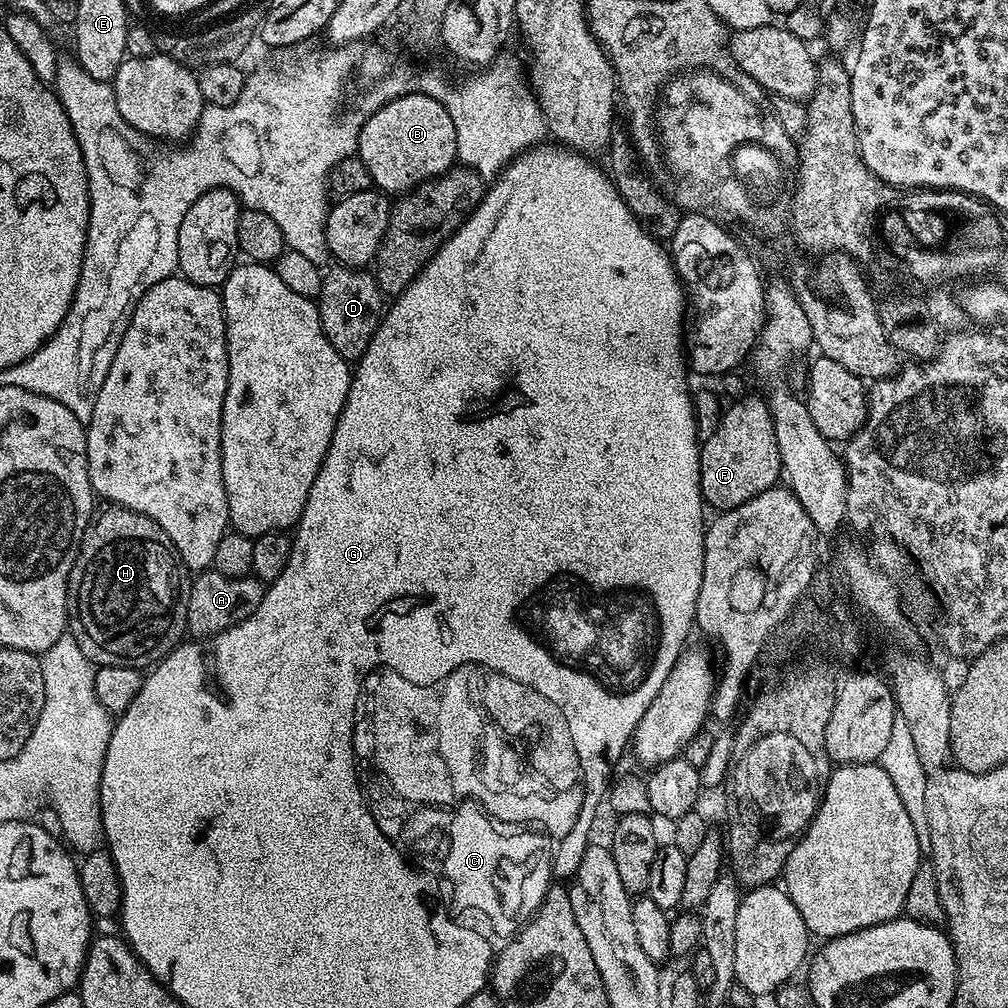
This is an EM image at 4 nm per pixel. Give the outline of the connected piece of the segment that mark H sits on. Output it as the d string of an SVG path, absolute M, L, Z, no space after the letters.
M104 506L101 512L99 509L86 526L84 537L80 543L80 553L76 556L72 573L68 575L68 628L71 636L78 642L78 646L82 646L82 654L86 654L86 658L96 666L130 666L141 670L163 660L186 636L188 605L184 576L186 577L186 569L180 563L180 556L176 553L176 548L170 542L170 538L166 538L166 530L162 530L162 526L158 526L158 522L146 518L146 514L138 514L129 508Z

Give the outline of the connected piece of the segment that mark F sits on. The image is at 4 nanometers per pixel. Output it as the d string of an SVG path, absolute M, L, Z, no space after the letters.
M763 395L744 396L721 415L718 430L703 441L700 449L700 492L705 505L715 510L737 508L742 502L750 502L750 498L777 487L781 476L778 438L774 438L767 399Z

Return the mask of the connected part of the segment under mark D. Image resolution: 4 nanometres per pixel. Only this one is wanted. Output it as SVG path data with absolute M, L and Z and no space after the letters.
M336 266L332 273L329 271L324 277L318 307L322 330L330 346L334 346L334 350L338 350L344 360L355 362L364 353L366 346L370 346L370 338L378 330L386 311L386 297L371 271Z

